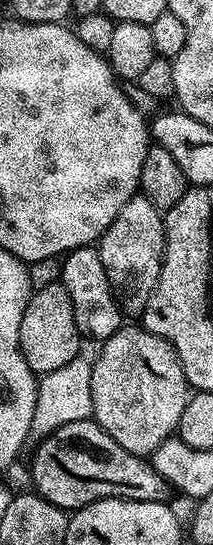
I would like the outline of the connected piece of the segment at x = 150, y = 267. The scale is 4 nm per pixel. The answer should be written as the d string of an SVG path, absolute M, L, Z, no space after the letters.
M133 195L124 205L124 209L116 213L116 221L108 225L108 229L96 244L96 250L121 310L127 316L141 316L143 307L154 292L154 286L158 284L162 258L166 252L163 212L158 211L156 205L152 205L152 201L148 201L145 195Z

